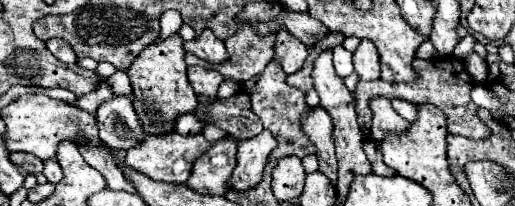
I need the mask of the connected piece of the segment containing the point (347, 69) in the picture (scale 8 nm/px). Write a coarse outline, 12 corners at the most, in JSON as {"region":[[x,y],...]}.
{"region":[[334,48],[334,68],[340,78],[354,72],[352,54]]}

